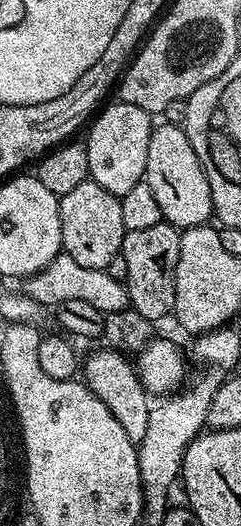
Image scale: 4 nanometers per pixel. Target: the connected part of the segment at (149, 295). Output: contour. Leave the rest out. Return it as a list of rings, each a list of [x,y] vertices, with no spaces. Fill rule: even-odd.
[[[166,221],[156,223],[144,231],[126,231],[122,240],[122,256],[128,267],[125,279],[130,296],[129,308],[135,309],[144,319],[161,323],[173,314],[176,303],[176,263],[180,259],[181,232]]]

